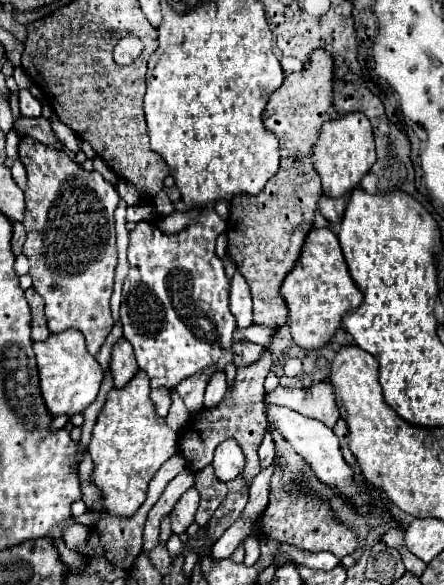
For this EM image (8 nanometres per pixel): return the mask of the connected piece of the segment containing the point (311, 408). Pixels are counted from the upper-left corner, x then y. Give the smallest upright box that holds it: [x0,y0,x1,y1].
[268,381,340,427]

